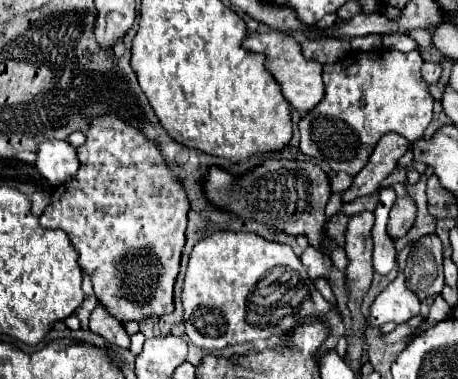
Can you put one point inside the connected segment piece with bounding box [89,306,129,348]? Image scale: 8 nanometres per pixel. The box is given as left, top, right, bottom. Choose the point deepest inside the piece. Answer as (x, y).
(101, 323)

